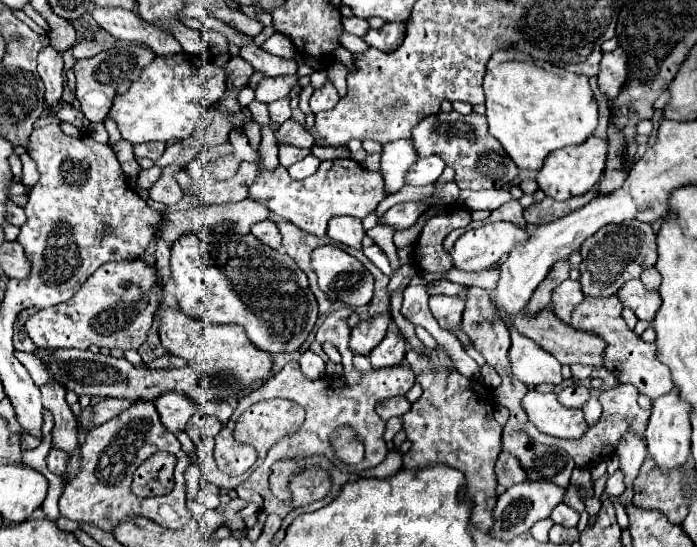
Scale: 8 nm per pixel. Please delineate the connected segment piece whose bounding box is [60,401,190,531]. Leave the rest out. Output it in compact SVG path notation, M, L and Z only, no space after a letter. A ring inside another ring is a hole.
M138 401L130 409L112 417L110 421L94 427L84 445L82 445L82 471L78 477L66 483L66 489L60 497L60 513L72 521L88 521L98 525L104 531L112 531L112 527L132 515L144 515L168 529L182 529L190 511L186 507L186 483L184 471L190 467L190 457L182 451L180 441L172 435L162 423L160 415L152 401ZM156 451L168 451L178 457L178 465L174 469L176 485L164 497L136 497L130 491L132 473L136 467L148 459L148 455Z

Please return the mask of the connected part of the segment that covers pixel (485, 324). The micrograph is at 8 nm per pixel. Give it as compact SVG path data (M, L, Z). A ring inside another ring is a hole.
M470 287L466 297L466 309L462 317L462 329L472 339L474 347L484 355L486 363L492 365L500 377L512 377L510 375L510 363L508 363L508 349L510 349L510 331L500 319L496 307L490 301L488 293L480 287Z

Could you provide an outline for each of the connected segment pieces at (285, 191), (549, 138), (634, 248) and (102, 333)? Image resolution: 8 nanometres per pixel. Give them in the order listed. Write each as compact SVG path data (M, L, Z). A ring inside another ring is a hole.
M236 127L230 133L230 145L234 147L233 155L228 158L231 165L237 166L242 161L252 161L252 163L260 165L260 175L254 179L252 187L248 189L248 199L256 199L258 203L264 203L272 213L294 223L298 229L302 229L306 233L324 237L327 233L328 222L332 217L336 217L336 215L366 217L386 197L382 175L366 171L354 159L322 161L314 175L310 175L302 181L294 181L288 175L288 169L282 165L276 167L274 171L268 171L266 167L262 167L260 153L256 149L252 149L242 127Z
M500 49L492 53L482 87L486 93L486 117L488 117L490 133L502 143L504 151L512 157L512 161L520 169L538 171L544 159L554 149L584 143L598 125L598 105L594 101L588 77L572 75L560 67L550 67L546 71L540 65L536 65L532 57L516 49Z
M642 221L606 225L582 243L580 255L580 283L584 295L608 297L614 295L622 283L638 279L646 267L652 267L656 263L656 233L652 225Z
M134 261L104 263L94 275L86 279L80 291L66 303L40 309L26 321L28 337L40 349L76 347L88 349L90 345L108 349L138 349L148 335L154 313L160 307L160 289L156 269Z

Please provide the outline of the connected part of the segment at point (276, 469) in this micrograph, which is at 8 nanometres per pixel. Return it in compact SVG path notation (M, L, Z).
M294 460L278 461L272 466L271 474L269 477L270 489L273 495L280 500L284 500L286 495L291 495L290 491L285 491L283 488L288 488L285 480L289 480L289 477L296 472L301 471L305 466L299 466L299 462Z

